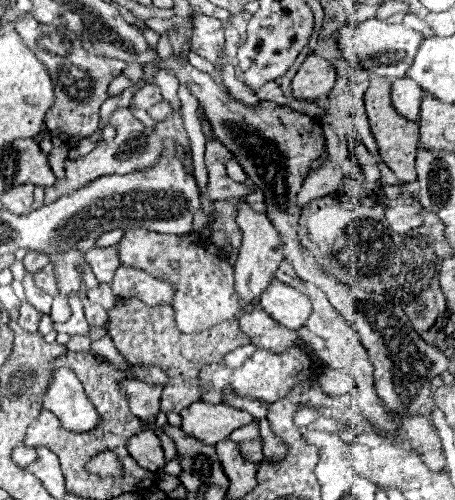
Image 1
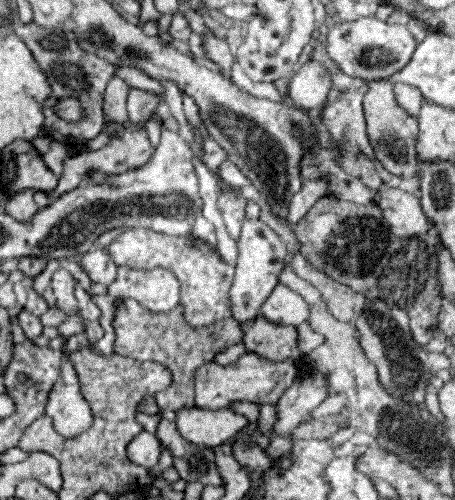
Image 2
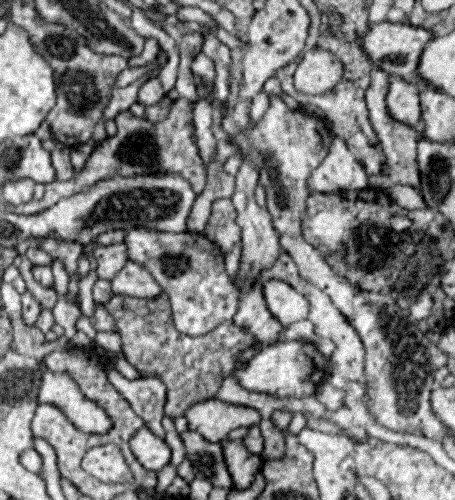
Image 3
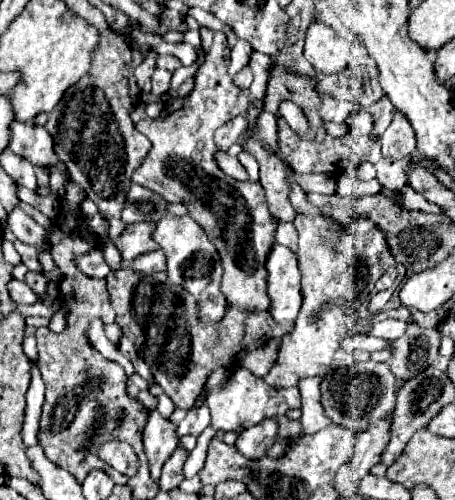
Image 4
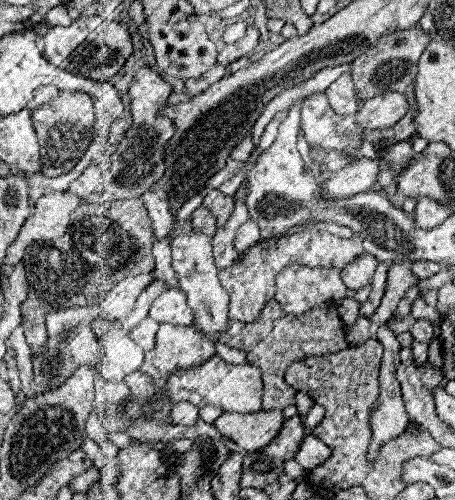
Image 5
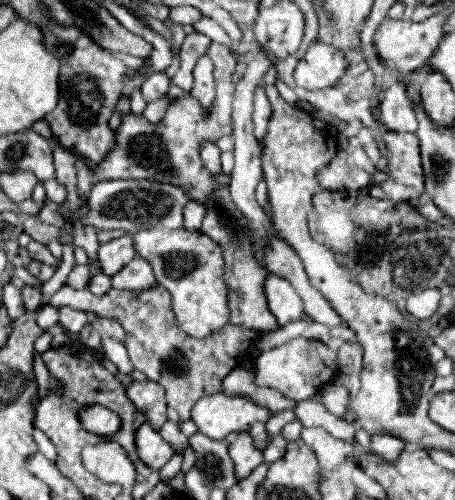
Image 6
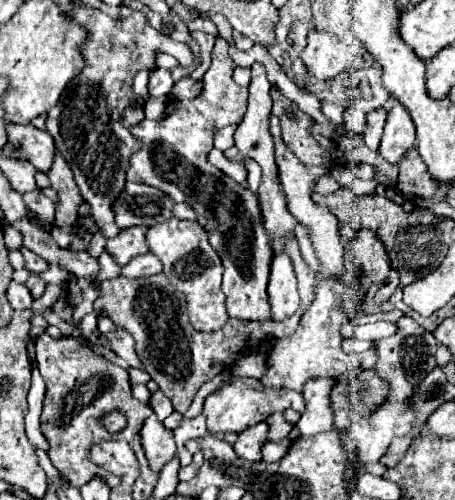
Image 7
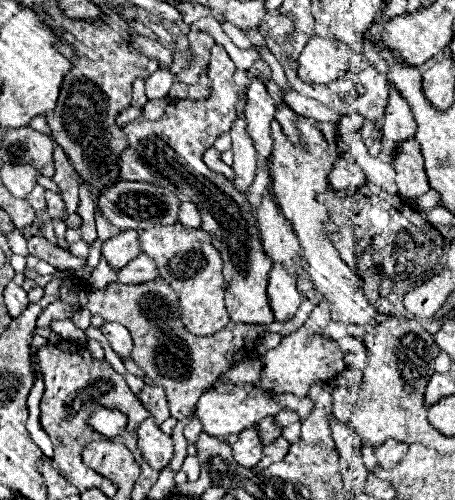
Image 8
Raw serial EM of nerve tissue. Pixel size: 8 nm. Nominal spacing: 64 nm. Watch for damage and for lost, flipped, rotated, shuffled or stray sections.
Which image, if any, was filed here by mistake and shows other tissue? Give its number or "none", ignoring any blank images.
none

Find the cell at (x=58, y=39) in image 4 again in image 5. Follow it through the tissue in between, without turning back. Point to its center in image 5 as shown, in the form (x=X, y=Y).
(x=454, y=98)

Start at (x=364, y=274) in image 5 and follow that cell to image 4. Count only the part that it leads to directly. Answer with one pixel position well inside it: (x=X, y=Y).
(x=137, y=239)

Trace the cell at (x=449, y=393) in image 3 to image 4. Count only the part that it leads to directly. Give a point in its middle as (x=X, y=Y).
(x=448, y=424)

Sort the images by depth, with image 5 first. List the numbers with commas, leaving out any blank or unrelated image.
5, 2, 1, 3, 6, 8, 7, 4

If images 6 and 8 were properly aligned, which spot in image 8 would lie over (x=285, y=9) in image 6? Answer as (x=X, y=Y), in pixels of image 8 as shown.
(x=285, y=9)

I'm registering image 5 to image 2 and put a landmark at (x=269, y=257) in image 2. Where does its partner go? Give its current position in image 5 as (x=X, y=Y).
(x=185, y=257)

